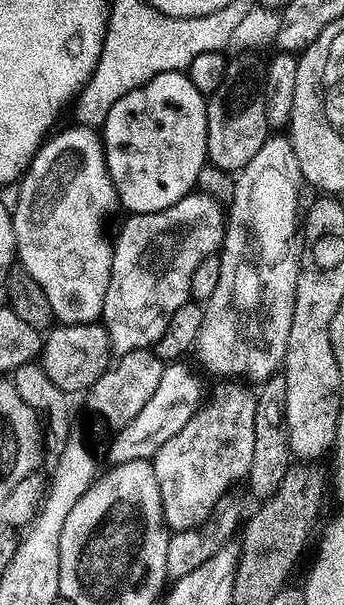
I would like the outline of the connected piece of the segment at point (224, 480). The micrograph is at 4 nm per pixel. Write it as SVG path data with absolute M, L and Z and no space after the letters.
M239 380L221 382L193 420L165 443L153 459L157 488L161 488L163 518L172 531L202 526L214 515L219 501L232 489L231 485L242 481L250 472L256 391Z

